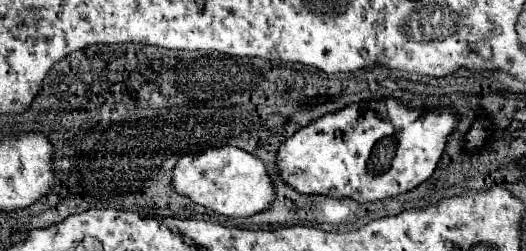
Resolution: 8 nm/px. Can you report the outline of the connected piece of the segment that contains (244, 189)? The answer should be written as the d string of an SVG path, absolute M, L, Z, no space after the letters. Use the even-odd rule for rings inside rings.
M236 147L208 149L200 155L184 155L172 169L172 187L176 193L188 197L214 213L228 217L250 217L266 209L274 201L272 179L264 163Z

